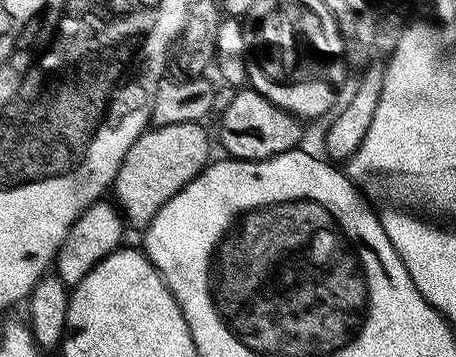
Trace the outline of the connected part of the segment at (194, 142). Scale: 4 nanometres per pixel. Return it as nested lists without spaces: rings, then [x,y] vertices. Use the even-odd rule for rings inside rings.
[[[186,121],[184,124],[171,124],[156,126],[145,130],[141,137],[133,142],[133,145],[125,152],[125,160],[118,168],[115,181],[112,182],[112,191],[116,192],[116,203],[126,218],[126,221],[145,228],[151,222],[153,216],[167,203],[173,196],[185,187],[210,163],[209,156],[209,136],[200,122]]]

